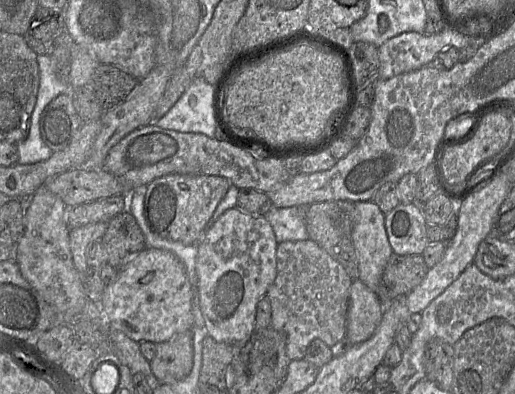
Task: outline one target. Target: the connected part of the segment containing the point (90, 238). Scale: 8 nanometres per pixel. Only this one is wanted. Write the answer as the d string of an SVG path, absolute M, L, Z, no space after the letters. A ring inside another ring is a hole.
M96 222L86 224L70 231L70 249L73 263L80 274L88 269L87 250L95 241L101 241L108 223Z

